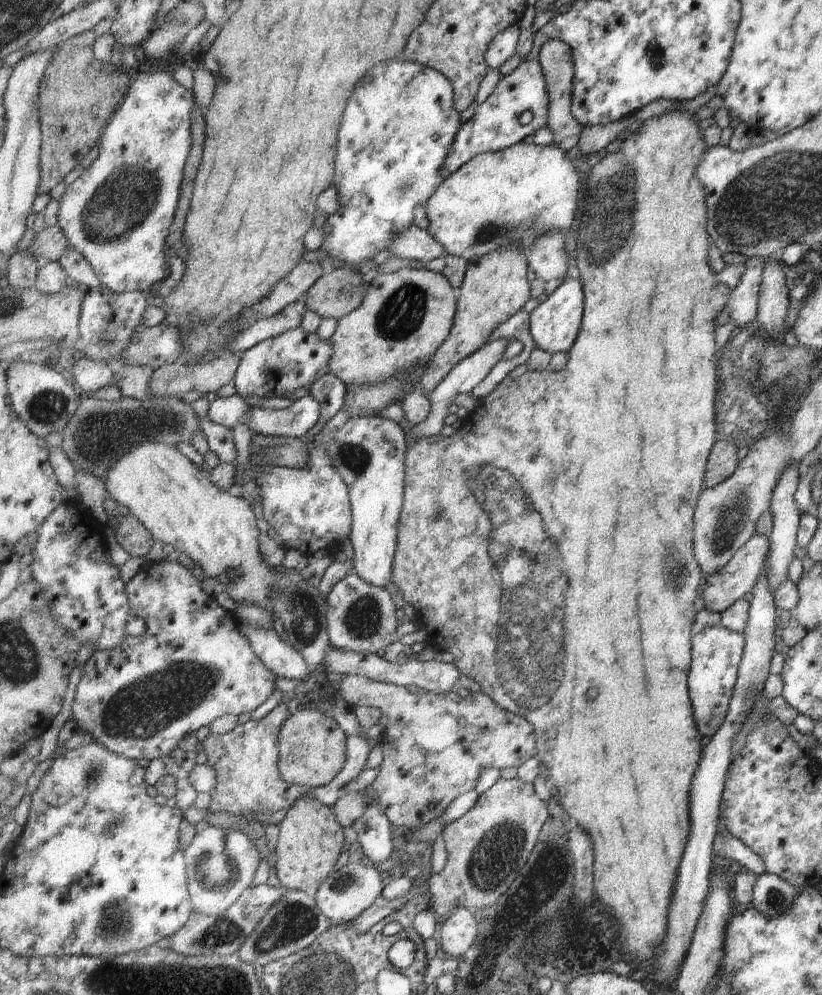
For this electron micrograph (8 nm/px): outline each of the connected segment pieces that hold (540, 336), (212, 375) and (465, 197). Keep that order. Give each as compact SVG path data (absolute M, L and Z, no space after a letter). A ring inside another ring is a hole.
M567 279L548 298L531 312L530 332L538 348L552 356L569 353L576 344L584 323L584 285L580 279Z
M221 351L218 356L206 362L197 362L195 364L186 364L183 361L172 363L165 367L154 370L151 382L151 389L155 397L179 397L187 392L196 392L201 395L207 395L209 392L217 392L223 386L235 381L241 360L244 358L244 352L231 353L230 351Z
M521 141L500 152L481 154L449 176L425 204L429 220L427 231L449 255L462 257L467 262L513 246L528 253L544 235L563 234L573 226L581 196L580 166L567 156L567 151L553 143L541 146Z

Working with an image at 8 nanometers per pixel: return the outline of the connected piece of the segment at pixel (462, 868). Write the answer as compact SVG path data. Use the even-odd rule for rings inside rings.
M520 777L512 780L499 779L494 785L484 785L480 789L478 804L460 820L447 825L442 832L447 851L445 866L439 874L428 880L428 890L432 895L434 912L441 918L447 918L447 912L460 907L481 909L495 904L503 896L513 880L518 878L528 864L532 851L540 839L540 833L549 819L547 802L535 795L533 784L524 782Z

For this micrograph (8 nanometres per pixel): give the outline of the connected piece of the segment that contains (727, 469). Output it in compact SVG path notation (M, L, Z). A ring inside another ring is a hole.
M717 440L711 448L705 468L703 488L711 489L724 482L737 467L738 443L732 440Z

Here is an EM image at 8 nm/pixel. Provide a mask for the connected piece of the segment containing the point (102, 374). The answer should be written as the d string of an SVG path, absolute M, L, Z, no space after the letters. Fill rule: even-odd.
M78 356L70 379L76 382L83 391L94 393L101 388L116 384L115 370L115 367Z

